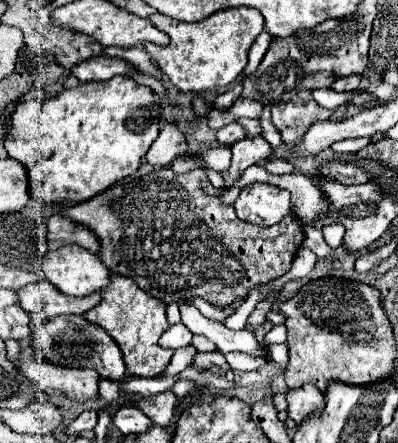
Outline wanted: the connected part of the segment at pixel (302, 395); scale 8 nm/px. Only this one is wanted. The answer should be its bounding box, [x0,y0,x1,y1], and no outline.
[287,384,325,426]

